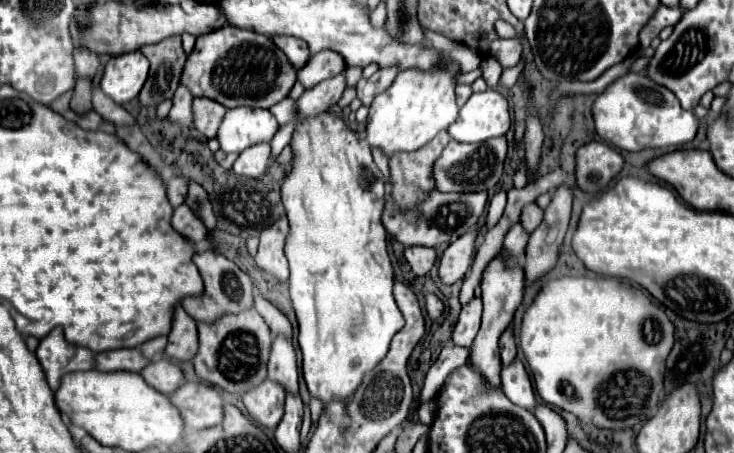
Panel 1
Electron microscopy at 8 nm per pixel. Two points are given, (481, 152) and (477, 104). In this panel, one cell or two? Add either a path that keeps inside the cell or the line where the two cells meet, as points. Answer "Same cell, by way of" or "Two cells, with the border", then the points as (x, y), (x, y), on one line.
Two cells, with the border (451, 140), (460, 143), (476, 144), (487, 141), (488, 139), (493, 139), (494, 137), (506, 136)

